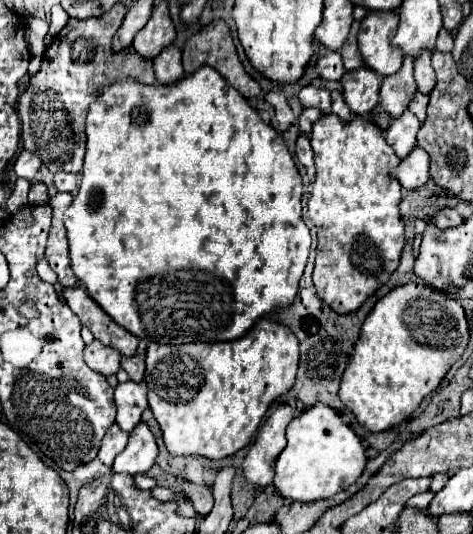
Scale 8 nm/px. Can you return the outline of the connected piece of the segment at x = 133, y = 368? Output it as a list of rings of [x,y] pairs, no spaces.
[[[139,341],[139,347],[137,347],[137,353],[133,357],[123,357],[121,359],[121,367],[129,373],[129,379],[131,381],[141,381],[143,379],[143,371],[145,371],[145,349],[147,349],[147,343],[149,341]]]

